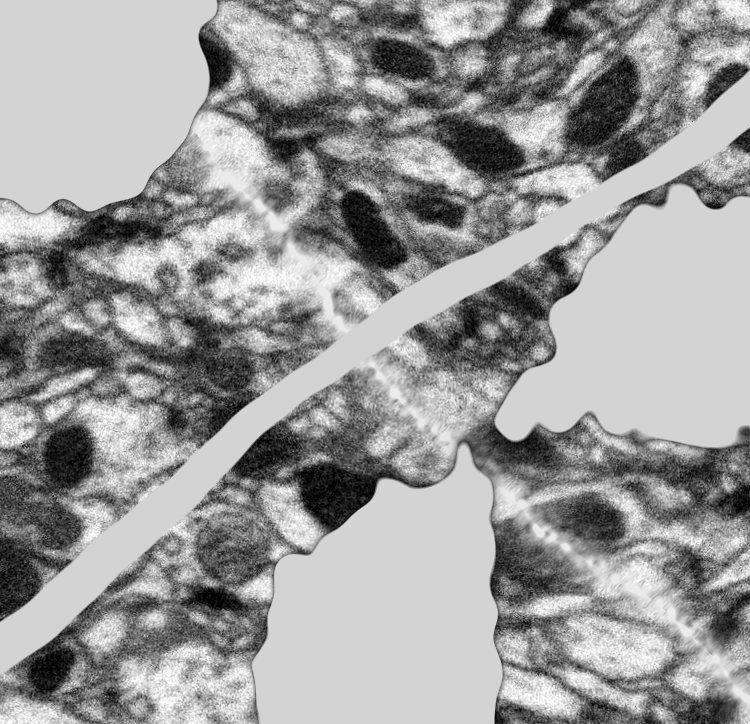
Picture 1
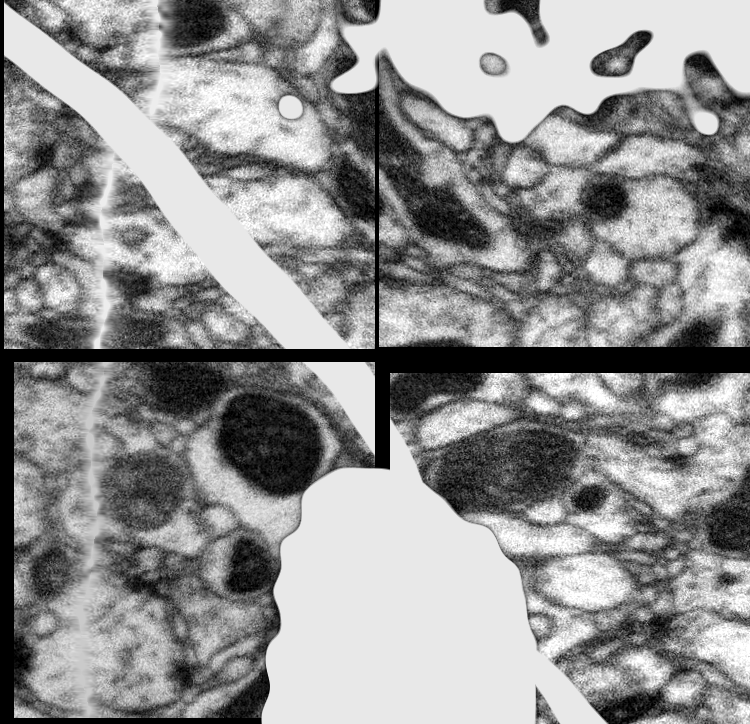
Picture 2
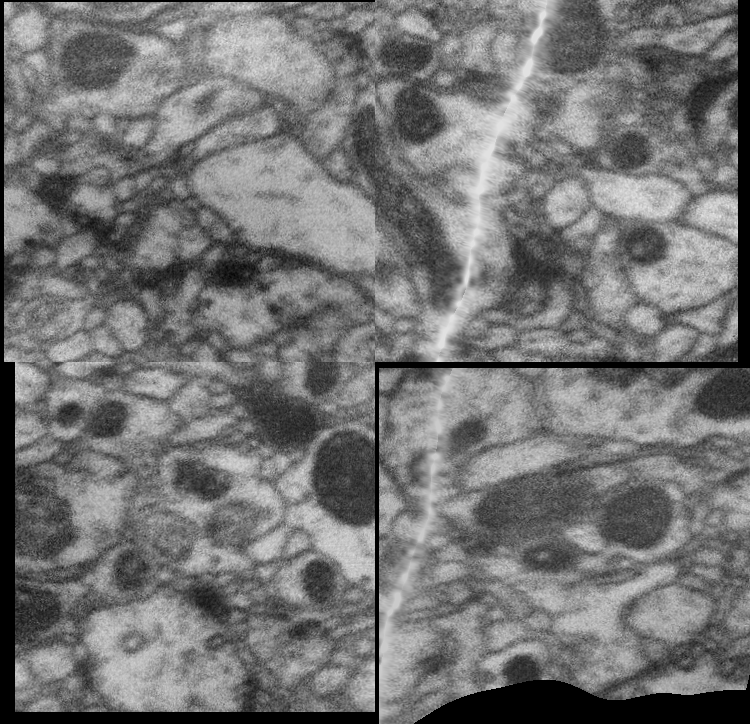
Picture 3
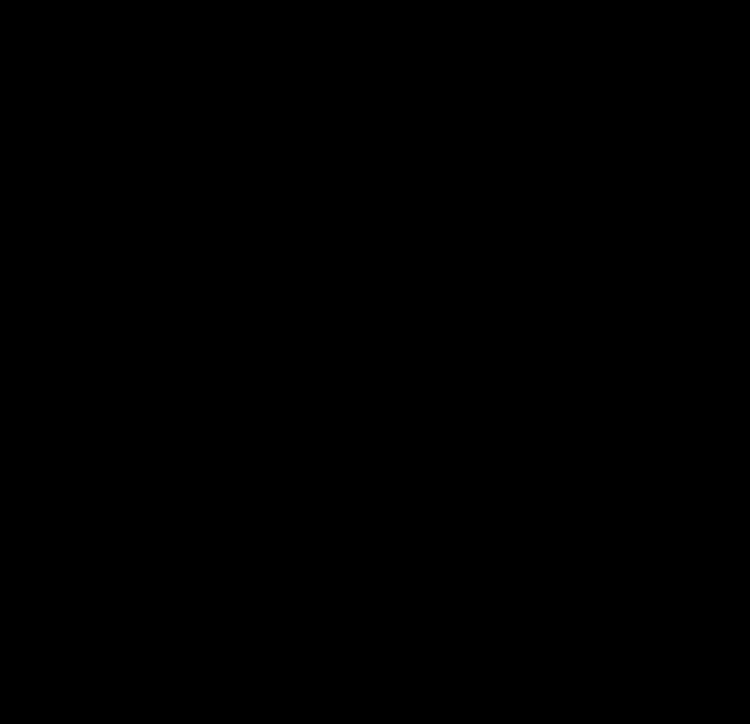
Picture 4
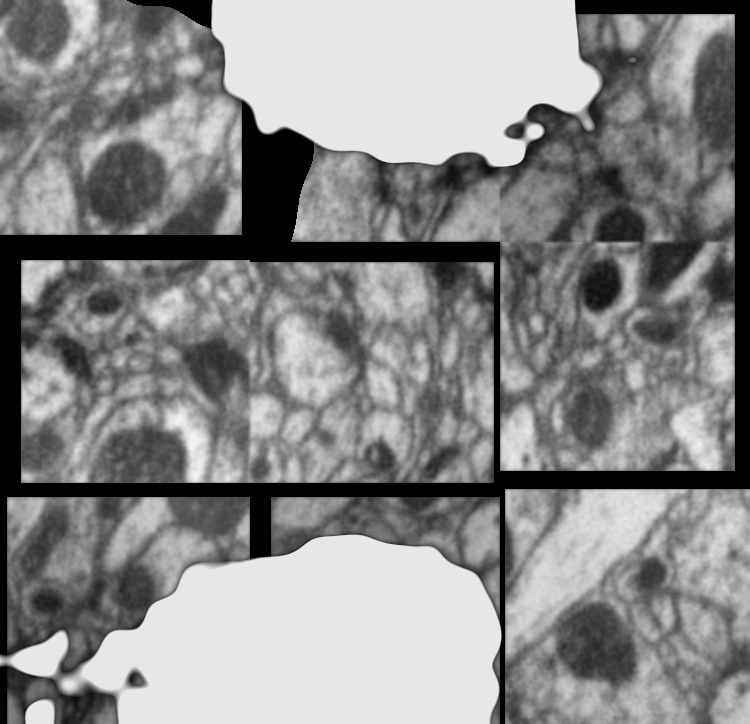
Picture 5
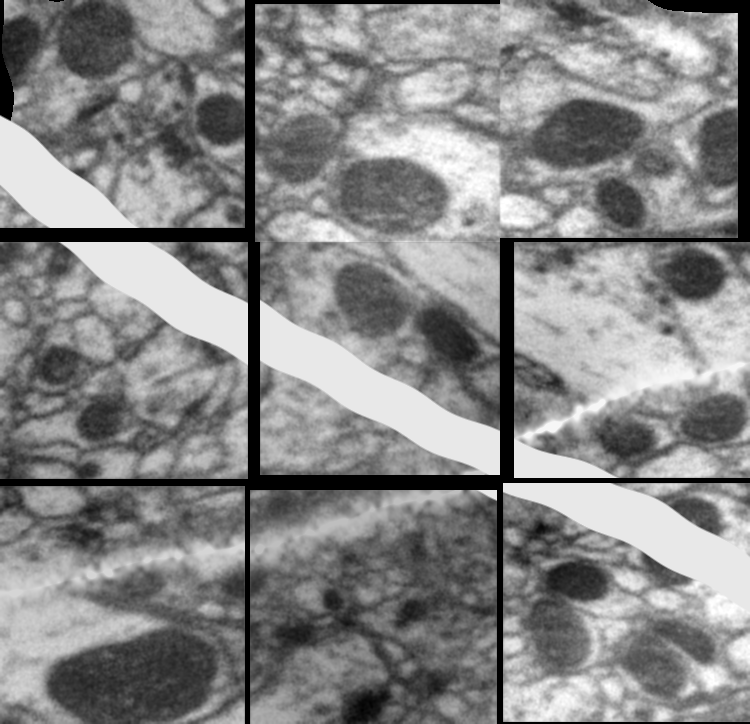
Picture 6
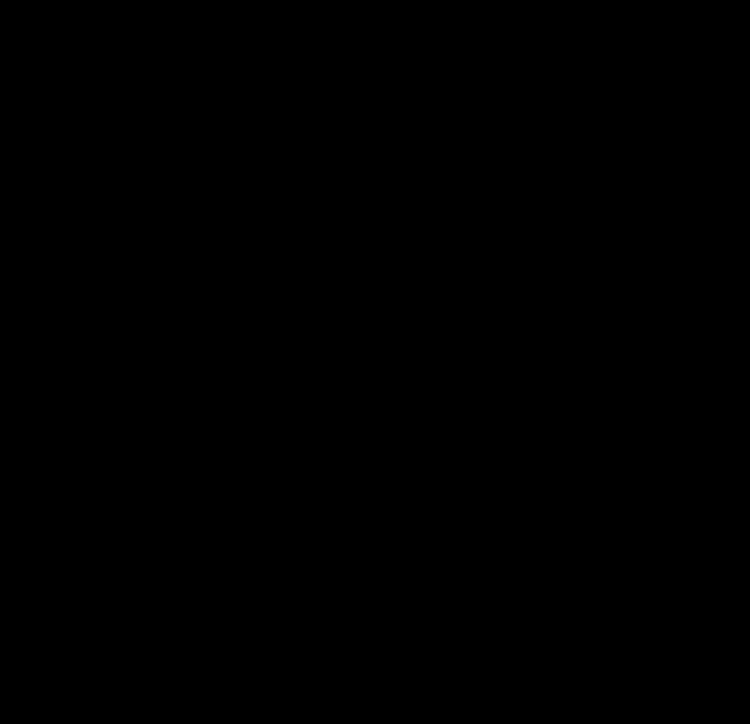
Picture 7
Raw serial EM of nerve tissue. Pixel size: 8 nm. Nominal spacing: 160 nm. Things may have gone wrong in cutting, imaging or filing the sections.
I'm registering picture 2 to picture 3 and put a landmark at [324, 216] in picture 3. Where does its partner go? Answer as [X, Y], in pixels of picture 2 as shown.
[302, 136]

